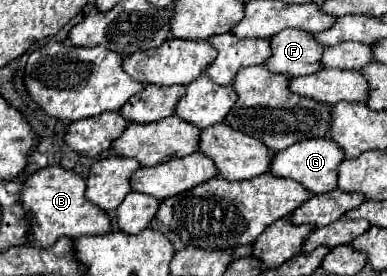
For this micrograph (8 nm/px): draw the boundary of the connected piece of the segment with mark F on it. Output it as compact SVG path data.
M282 30L272 38L272 56L268 60L270 72L308 76L322 70L322 54L326 46L318 44L312 34L304 30Z

